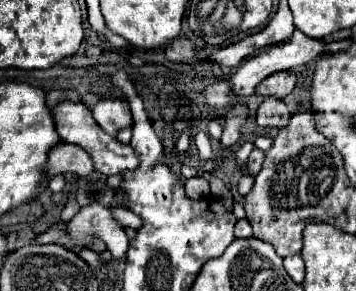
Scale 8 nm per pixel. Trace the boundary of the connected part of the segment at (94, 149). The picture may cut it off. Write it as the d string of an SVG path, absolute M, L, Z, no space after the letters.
M63 101L61 105L57 105L53 109L53 117L55 117L57 133L61 135L61 139L67 143L75 143L75 145L83 147L85 151L89 151L97 171L101 171L105 175L117 175L123 169L135 169L137 167L137 157L135 157L131 145L121 145L115 137L109 137L103 129L99 129L95 119L91 117L91 109L85 107L83 103Z

